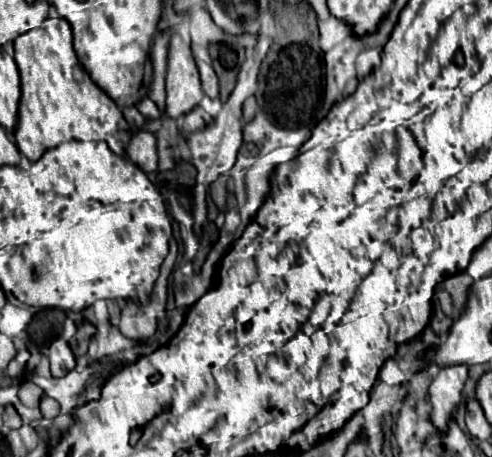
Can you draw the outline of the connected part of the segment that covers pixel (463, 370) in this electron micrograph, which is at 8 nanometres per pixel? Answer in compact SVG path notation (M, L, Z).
M454 364L440 368L438 376L430 384L430 402L432 402L432 422L438 430L446 432L446 424L452 418L456 406L462 400L462 386L468 378L466 364Z

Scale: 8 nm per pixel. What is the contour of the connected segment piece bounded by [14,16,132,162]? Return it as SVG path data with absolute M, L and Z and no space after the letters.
M48 16L42 26L18 36L14 50L22 80L16 144L30 162L36 162L46 150L60 146L68 138L104 140L114 154L124 156L132 138L130 124L116 102L80 66L72 46L72 26L64 18Z

